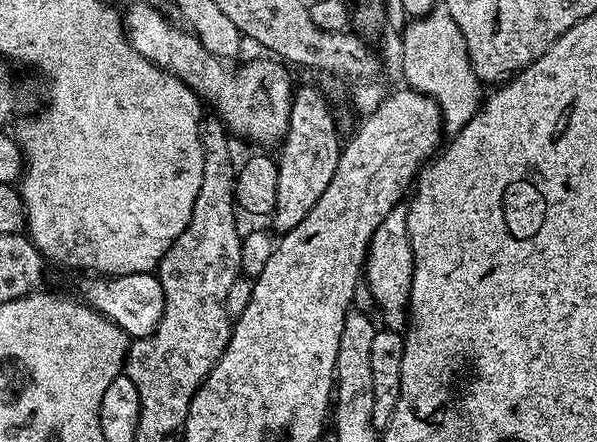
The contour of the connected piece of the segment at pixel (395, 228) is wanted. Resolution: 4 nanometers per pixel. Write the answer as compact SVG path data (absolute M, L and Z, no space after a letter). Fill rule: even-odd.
M399 206L377 221L370 232L370 248L367 250L364 267L364 284L370 287L370 296L382 311L382 324L402 326L410 315L410 295L412 294L412 274L414 255L412 242L408 238L408 218L406 208Z

